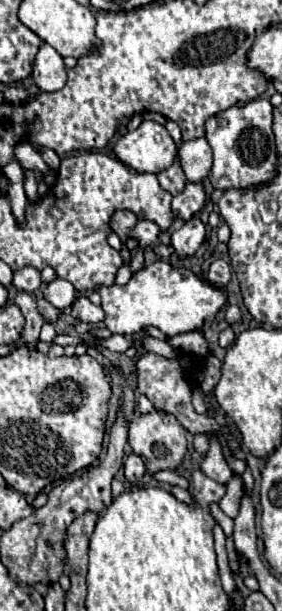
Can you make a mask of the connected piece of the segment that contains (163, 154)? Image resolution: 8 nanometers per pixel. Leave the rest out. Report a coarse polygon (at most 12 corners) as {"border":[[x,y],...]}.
{"border":[[143,121],[113,151],[135,171],[157,175],[177,145],[163,125]]}

